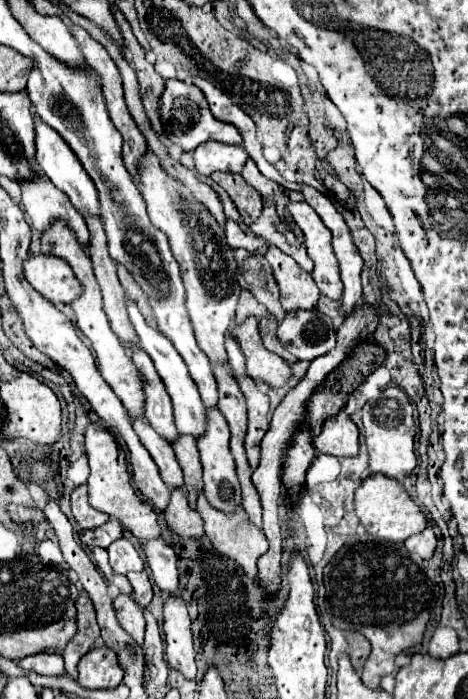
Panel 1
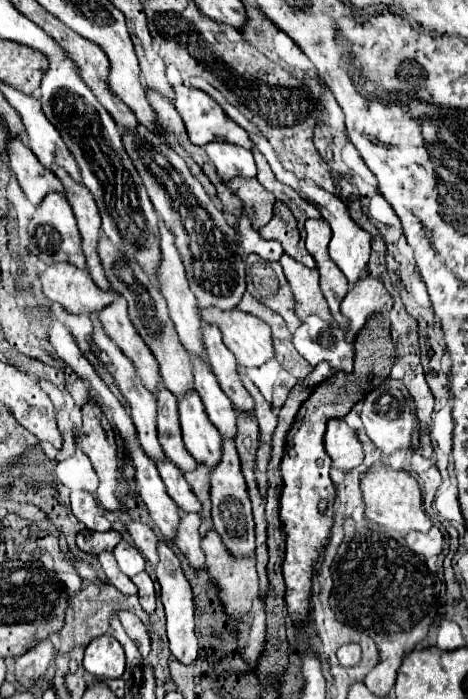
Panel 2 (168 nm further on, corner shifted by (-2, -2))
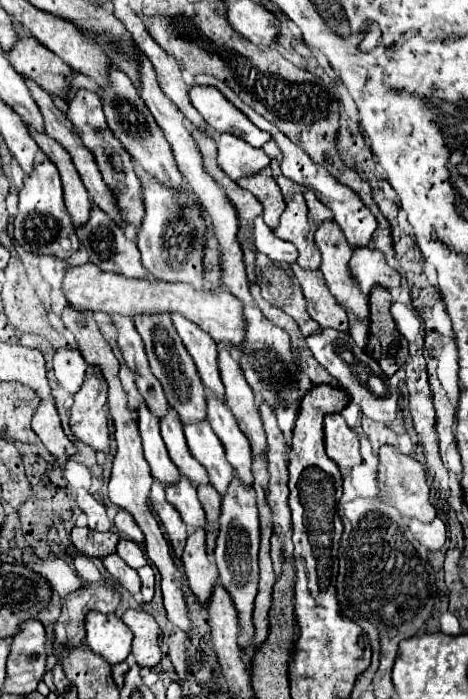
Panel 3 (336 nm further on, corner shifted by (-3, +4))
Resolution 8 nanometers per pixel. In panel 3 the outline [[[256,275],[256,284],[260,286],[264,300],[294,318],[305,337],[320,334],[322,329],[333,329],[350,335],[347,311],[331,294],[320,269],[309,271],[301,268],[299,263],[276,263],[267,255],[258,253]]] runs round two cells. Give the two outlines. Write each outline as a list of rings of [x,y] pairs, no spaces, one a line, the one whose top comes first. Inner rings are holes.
[[[258,253],[256,275],[256,284],[260,286],[264,300],[294,318],[305,337],[321,333],[319,323],[309,316],[307,301],[290,264],[276,263],[267,255]]]
[[[299,263],[291,265],[291,269],[299,280],[311,319],[319,323],[321,329],[350,335],[347,311],[331,294],[320,269],[309,271],[301,268]]]

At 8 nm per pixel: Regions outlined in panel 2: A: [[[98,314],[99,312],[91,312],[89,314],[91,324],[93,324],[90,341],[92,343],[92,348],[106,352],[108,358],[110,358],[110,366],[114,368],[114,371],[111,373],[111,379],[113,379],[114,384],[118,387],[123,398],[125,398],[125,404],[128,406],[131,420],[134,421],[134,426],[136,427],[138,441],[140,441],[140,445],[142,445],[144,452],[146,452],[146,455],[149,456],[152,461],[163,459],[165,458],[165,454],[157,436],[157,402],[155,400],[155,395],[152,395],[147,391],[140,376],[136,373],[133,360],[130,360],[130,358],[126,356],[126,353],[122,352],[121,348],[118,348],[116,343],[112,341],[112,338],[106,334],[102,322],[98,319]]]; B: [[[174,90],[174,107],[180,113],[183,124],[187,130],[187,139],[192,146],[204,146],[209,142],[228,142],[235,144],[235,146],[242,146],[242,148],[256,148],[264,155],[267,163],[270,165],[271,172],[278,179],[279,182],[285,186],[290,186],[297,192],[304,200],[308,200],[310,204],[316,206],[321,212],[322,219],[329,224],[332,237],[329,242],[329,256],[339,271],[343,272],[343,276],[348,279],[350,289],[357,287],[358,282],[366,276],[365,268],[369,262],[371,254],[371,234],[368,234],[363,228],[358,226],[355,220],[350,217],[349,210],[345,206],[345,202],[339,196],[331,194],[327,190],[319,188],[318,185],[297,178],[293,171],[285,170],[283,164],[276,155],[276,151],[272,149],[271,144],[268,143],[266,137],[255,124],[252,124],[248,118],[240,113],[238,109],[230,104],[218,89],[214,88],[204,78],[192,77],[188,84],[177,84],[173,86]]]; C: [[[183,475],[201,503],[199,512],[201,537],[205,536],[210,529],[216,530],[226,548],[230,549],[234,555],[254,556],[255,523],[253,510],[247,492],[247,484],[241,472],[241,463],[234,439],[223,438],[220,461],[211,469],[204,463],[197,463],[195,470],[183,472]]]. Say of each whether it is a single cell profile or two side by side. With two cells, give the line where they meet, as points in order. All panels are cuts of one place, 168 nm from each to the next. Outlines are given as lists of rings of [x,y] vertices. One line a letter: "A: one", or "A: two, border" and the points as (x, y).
A: one
B: two, border (188, 84), (197, 89), (202, 89), (208, 94), (221, 110), (246, 132), (253, 147)
C: two, border (210, 469), (208, 480), (210, 516), (213, 528)

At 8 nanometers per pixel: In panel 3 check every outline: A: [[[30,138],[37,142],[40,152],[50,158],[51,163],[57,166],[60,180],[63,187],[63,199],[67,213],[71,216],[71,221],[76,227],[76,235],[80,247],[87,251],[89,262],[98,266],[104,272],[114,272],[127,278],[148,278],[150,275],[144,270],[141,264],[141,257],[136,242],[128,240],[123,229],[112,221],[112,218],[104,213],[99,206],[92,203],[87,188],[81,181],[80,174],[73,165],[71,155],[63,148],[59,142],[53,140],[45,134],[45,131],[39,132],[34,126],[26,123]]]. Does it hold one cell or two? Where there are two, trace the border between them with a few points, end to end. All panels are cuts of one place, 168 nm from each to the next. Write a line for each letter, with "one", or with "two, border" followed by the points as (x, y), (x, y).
A: two, border (92, 203), (86, 221), (76, 227)

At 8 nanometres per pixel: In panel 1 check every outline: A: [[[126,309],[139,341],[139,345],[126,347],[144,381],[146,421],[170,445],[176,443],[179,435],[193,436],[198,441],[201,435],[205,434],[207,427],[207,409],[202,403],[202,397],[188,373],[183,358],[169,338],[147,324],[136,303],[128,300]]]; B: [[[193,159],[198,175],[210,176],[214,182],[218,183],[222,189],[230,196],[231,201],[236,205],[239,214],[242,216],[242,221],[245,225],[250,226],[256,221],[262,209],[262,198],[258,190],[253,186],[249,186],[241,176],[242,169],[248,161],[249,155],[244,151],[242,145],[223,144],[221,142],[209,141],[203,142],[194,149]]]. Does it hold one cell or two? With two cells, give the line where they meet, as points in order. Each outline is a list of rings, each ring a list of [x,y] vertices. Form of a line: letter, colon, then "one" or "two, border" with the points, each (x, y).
A: two, border (139, 345), (151, 360), (152, 366), (171, 399), (174, 424), (179, 434)
B: two, border (240, 173), (215, 171), (211, 176)

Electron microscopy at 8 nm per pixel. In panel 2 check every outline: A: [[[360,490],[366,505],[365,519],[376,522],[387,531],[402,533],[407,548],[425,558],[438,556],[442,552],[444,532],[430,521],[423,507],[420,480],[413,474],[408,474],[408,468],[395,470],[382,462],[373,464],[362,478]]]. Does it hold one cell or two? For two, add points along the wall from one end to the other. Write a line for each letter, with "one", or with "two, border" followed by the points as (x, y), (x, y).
A: two, border (432, 524), (428, 531), (411, 530), (405, 535)

